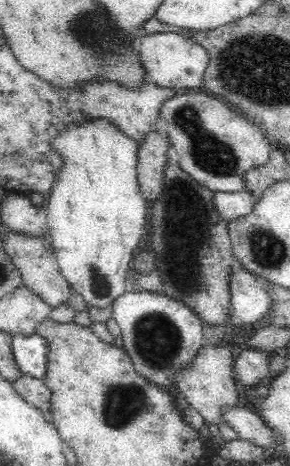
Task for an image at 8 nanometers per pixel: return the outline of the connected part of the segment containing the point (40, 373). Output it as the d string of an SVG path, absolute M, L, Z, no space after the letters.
M16 334L11 338L11 347L21 374L44 379L47 342L42 337L38 337L38 334Z

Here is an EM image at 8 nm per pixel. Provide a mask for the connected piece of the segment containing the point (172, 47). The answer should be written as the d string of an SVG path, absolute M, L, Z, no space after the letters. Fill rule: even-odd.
M156 32L145 34L141 39L140 50L140 65L144 69L144 79L148 83L153 83L155 86L161 88L173 88L175 89L194 89L203 85L204 72L208 68L208 62L210 57L206 50L200 46L196 41L193 41L190 37L184 37L180 33L176 32Z

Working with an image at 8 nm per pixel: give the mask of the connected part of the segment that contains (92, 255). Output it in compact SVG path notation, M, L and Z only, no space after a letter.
M94 118L70 124L50 141L50 146L61 156L61 165L45 206L49 247L55 253L66 282L84 297L86 304L96 308L113 306L113 302L125 293L126 271L132 267L134 252L141 248L142 235L146 233L146 200L140 193L136 170L138 143L108 120Z

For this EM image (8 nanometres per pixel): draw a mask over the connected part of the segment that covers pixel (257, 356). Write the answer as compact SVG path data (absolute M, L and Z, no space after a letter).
M257 348L244 349L234 362L235 383L250 391L267 382L268 358L271 353L262 352Z

